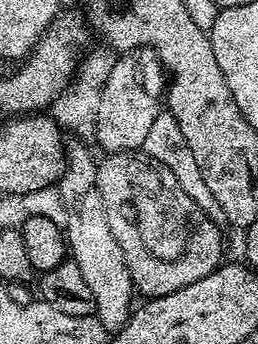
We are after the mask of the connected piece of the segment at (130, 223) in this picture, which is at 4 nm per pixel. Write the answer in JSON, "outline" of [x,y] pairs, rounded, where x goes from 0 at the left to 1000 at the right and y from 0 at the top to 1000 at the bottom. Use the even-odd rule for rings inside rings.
{"outline":[[[547,436],[446,442],[403,456],[376,483],[384,576],[399,576],[415,610],[415,645],[516,811],[516,834],[550,863],[643,860],[740,820],[771,820],[864,765],[872,698],[857,689],[860,654],[826,642],[725,570],[694,541],[678,506],[632,474],[609,471]]]}

